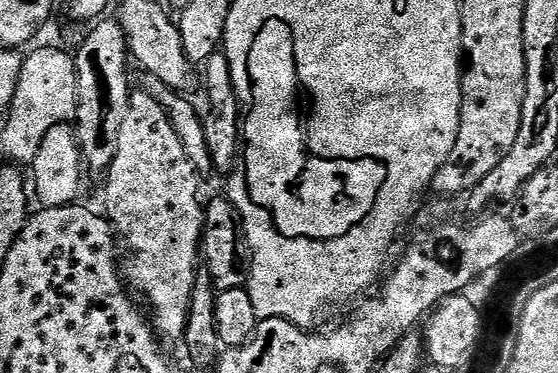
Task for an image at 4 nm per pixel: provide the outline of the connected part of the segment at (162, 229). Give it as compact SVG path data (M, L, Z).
M142 90L132 91L131 105L125 114L125 122L121 122L121 138L117 138L117 154L113 158L110 168L106 169L105 176L107 176L106 215L109 217L116 233L118 233L122 239L123 236L127 239L127 248L131 251L131 257L127 260L127 268L125 264L126 283L129 285L132 293L140 292L140 294L147 299L148 305L146 304L146 307L149 309L149 316L153 321L153 327L156 333L158 333L164 341L182 341L187 328L187 316L190 314L191 295L193 294L196 279L201 272L199 271L199 266L201 270L201 241L205 227L205 208L201 200L199 204L199 180L201 180L201 176L200 173L195 171L189 154L185 154L185 146L181 146L181 138L177 136L177 130L173 128L173 122L169 118L169 114L163 109L161 102L157 102L157 98L153 98L148 92Z

